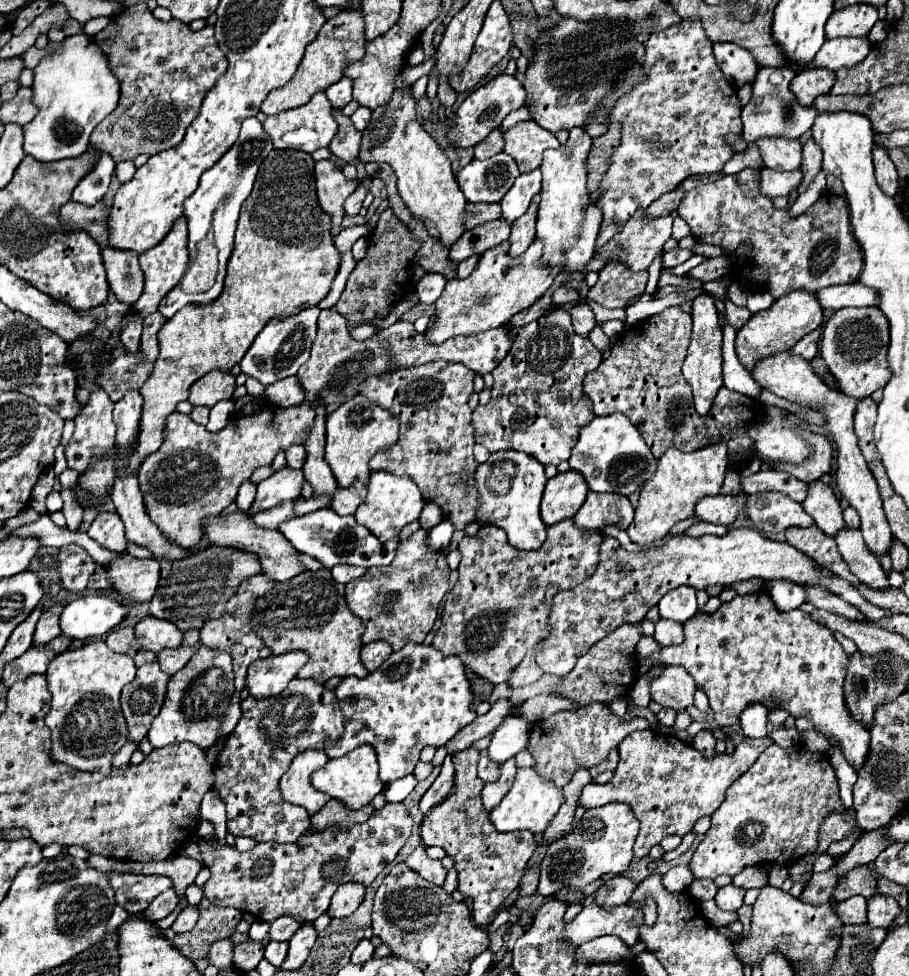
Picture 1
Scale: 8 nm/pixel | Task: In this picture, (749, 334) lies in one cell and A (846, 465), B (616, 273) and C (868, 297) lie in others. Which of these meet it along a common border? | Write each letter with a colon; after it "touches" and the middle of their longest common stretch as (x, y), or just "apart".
A: touches (769, 355)
B: apart
C: touches (819, 302)

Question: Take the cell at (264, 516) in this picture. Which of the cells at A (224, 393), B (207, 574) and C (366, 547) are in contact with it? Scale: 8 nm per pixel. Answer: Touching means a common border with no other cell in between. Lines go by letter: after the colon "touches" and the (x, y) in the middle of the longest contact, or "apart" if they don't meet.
A: apart
B: apart
C: touches (285, 520)

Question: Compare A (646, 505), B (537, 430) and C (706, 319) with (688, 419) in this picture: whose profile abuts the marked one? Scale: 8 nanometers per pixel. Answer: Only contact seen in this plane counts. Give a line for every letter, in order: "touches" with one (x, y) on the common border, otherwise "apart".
A: touches (690, 451)
B: touches (584, 392)
C: touches (687, 381)

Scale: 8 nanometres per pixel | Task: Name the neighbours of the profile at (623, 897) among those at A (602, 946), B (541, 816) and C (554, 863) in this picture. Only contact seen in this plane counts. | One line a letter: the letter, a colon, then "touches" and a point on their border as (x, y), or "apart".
A: apart
B: apart
C: touches (614, 874)

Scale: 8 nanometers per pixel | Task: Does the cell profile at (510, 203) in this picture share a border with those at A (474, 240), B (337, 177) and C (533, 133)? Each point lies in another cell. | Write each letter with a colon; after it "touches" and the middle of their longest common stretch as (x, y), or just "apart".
A: touches (505, 219)
B: apart
C: touches (530, 171)

